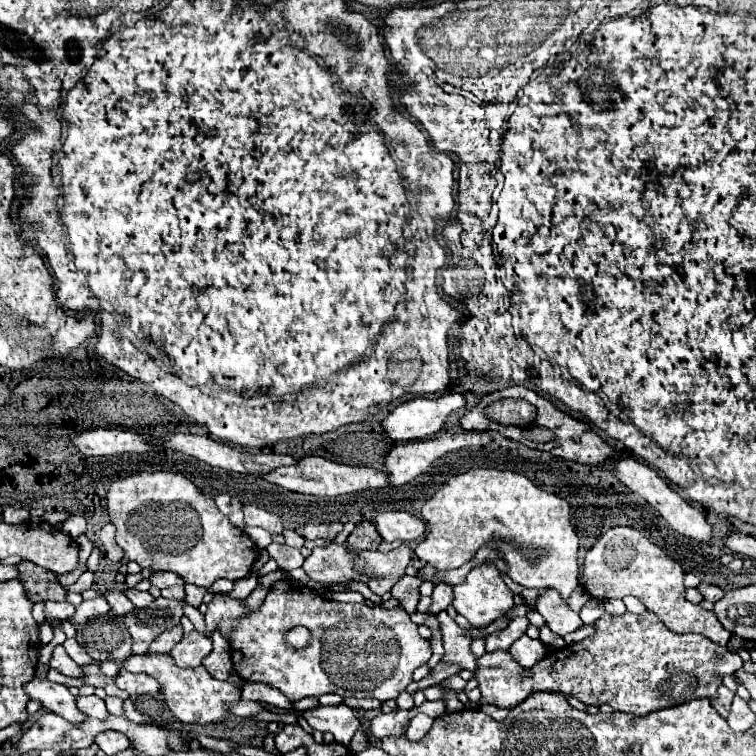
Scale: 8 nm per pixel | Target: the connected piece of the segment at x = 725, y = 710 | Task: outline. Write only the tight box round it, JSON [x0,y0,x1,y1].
[712,685,734,719]

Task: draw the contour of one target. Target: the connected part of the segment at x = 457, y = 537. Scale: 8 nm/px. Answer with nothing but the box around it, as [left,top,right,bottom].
[414,469,578,599]

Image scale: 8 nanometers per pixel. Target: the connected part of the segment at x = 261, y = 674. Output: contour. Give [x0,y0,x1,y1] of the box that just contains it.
[206,579,430,701]

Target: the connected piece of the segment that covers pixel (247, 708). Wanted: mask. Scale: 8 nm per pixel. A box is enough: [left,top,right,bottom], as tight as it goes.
[230,701,264,717]

